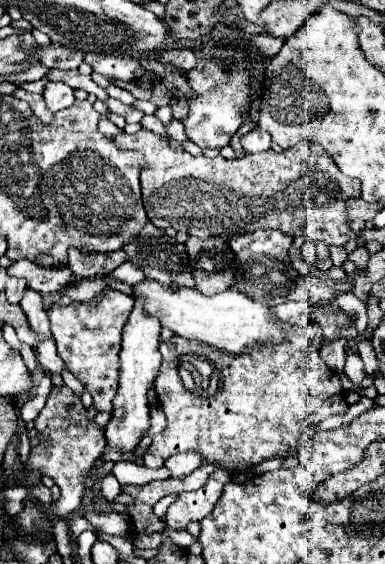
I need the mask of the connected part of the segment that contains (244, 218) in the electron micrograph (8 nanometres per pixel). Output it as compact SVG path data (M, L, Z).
M140 130L138 134L116 134L110 136L114 144L120 148L120 142L128 142L130 150L136 150L144 156L148 168L140 172L141 193L148 218L158 228L174 228L184 230L198 238L208 236L228 236L232 234L246 234L254 232L258 228L270 228L280 230L290 236L306 236L306 240L316 242L322 240L326 244L346 244L352 240L352 230L348 228L344 214L344 204L348 198L356 196L360 198L360 182L354 178L344 176L334 160L316 144L312 142L300 142L294 148L284 150L282 154L274 154L272 150L260 152L260 154L248 154L240 160L226 160L222 156L206 158L206 156L192 156L188 152L176 152L168 146L168 142L150 132Z

